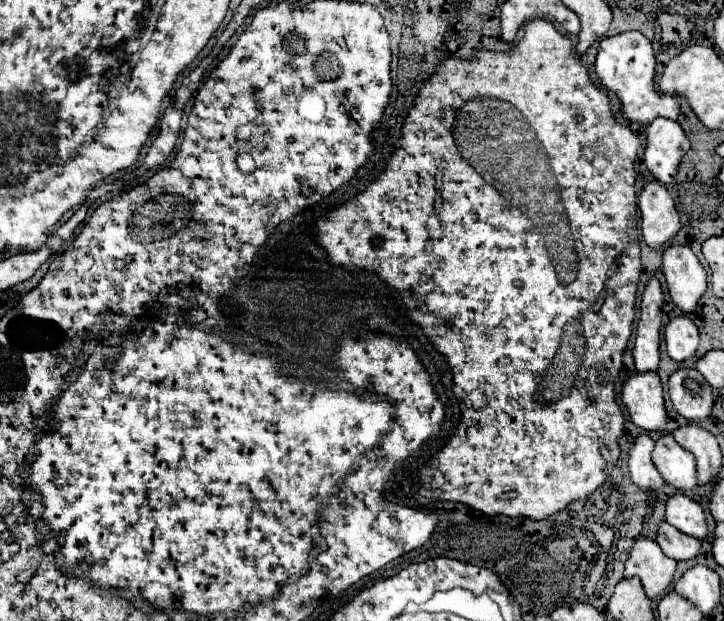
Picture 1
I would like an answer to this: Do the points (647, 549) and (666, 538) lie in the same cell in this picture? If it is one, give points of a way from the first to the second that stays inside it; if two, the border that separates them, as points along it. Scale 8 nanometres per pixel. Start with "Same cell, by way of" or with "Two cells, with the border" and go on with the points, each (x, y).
Two cells, with the border (655, 540), (669, 558), (679, 562)

